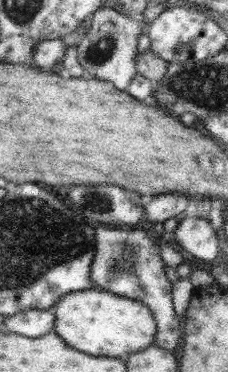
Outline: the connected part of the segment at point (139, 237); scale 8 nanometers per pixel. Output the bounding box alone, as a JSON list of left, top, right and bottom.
[89,224,181,352]

